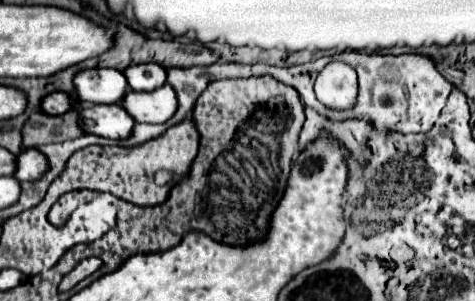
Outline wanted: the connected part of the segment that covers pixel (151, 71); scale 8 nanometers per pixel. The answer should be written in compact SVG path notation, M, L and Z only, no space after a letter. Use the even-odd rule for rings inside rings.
M157 63L131 65L125 69L125 77L133 91L155 91L167 81L167 71Z

